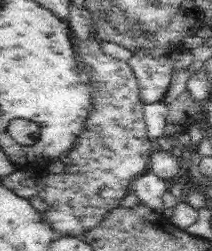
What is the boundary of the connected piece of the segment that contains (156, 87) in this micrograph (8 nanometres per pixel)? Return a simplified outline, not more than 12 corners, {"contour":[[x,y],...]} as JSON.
{"contour":[[133,52],[127,61],[141,103],[162,101],[170,86],[168,54]]}

